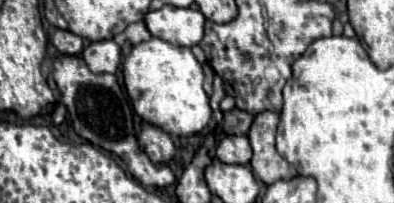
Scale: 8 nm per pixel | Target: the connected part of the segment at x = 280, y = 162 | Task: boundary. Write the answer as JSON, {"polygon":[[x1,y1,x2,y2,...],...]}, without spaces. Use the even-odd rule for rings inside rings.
{"polygon":[[260,112,256,114,250,130,248,130,248,140,252,144,252,172,254,176,264,182,266,186,276,182,276,180,292,180,296,176,294,166,290,166,274,146,274,136,276,136,276,126,278,126,278,114,276,112]]}

